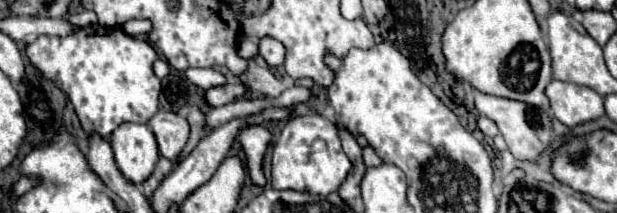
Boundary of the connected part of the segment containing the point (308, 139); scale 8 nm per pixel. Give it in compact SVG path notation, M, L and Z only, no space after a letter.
M319 113L291 117L273 149L271 185L275 189L309 191L315 195L329 195L339 189L351 169L349 157L341 151L341 141L333 121Z

